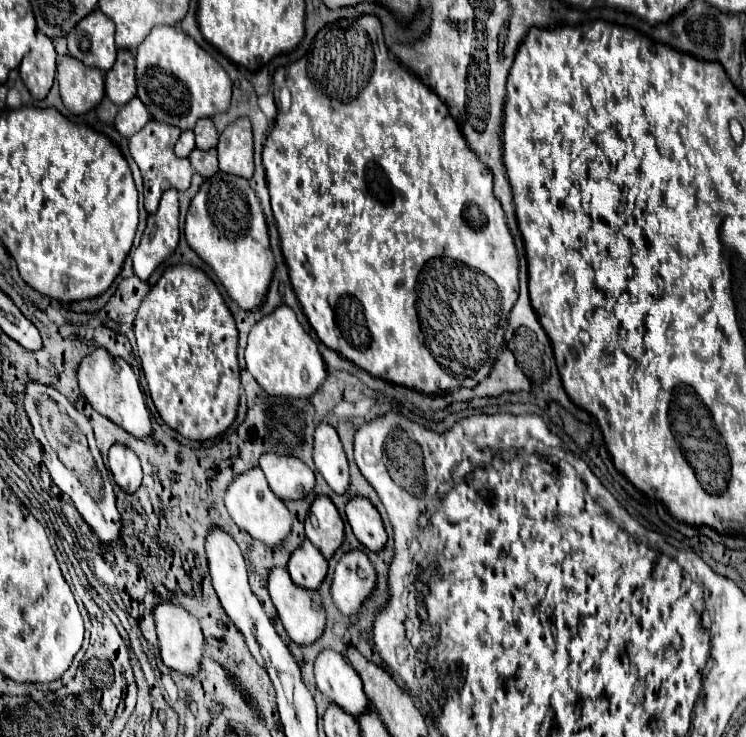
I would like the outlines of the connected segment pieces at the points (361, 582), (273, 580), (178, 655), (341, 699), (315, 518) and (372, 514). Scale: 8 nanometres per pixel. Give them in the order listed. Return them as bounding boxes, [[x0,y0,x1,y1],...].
[[331,550,375,616],[267,568,325,644],[153,602,205,674],[315,650,369,716],[305,494,343,560],[347,496,387,550]]

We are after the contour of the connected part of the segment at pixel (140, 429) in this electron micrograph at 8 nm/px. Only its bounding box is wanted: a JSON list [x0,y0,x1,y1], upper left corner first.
[77,348,151,438]

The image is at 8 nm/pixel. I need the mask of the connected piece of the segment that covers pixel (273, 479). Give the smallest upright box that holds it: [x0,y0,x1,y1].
[259,454,315,500]

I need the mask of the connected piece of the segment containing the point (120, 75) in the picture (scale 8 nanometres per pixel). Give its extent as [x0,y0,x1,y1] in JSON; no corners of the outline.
[105,50,137,106]

